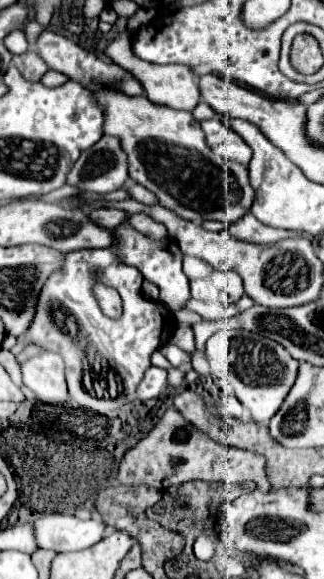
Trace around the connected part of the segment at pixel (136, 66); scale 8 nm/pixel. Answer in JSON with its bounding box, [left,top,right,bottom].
[105,31,199,111]

